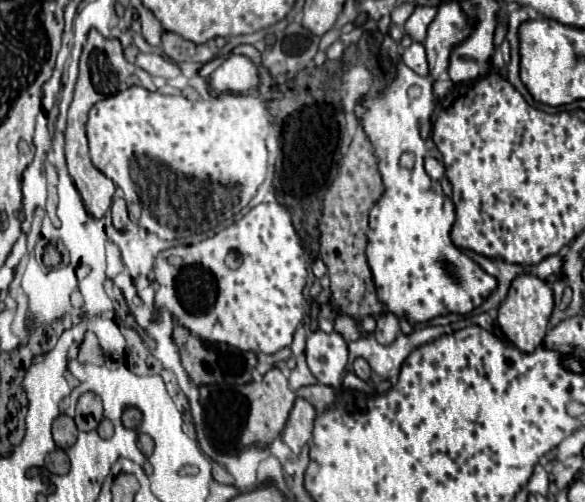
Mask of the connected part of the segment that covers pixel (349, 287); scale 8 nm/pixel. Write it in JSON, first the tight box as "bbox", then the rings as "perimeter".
{"bbox":[319,120,385,322],"perimeter":[[[357,120],[355,138],[349,146],[349,152],[341,160],[337,178],[325,194],[323,216],[319,222],[319,257],[325,262],[327,274],[331,278],[331,296],[339,310],[351,316],[355,322],[363,322],[367,316],[379,318],[385,312],[385,306],[377,298],[373,274],[365,256],[369,210],[385,192],[381,174],[377,170],[377,162],[379,160],[373,154],[373,146],[361,126],[361,120]]]}

